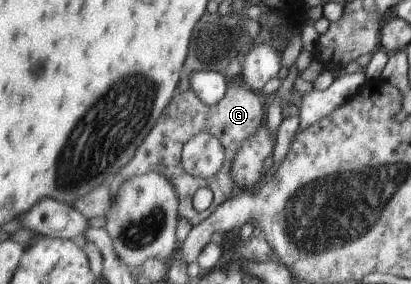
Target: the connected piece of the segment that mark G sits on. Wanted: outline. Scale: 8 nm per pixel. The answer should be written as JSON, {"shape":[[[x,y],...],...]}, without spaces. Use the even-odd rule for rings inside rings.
{"shape":[[[233,84],[227,90],[223,100],[214,106],[205,105],[192,89],[176,94],[171,100],[170,106],[167,106],[167,109],[162,113],[156,126],[150,131],[145,144],[137,150],[137,156],[131,160],[131,164],[127,164],[125,170],[119,172],[112,179],[109,184],[110,199],[115,201],[122,185],[132,177],[137,177],[137,174],[145,175],[155,172],[161,174],[171,184],[172,190],[178,199],[178,217],[186,219],[192,226],[199,225],[237,192],[236,183],[230,174],[235,155],[243,143],[253,137],[259,131],[259,128],[262,128],[266,118],[267,107],[264,104],[263,97],[260,93],[251,91],[247,86],[235,86]],[[202,132],[209,132],[216,136],[225,150],[223,167],[211,179],[190,176],[181,164],[181,153],[184,144],[194,135]],[[203,186],[211,189],[214,198],[211,206],[204,212],[199,213],[193,208],[192,199],[195,192]]]}

